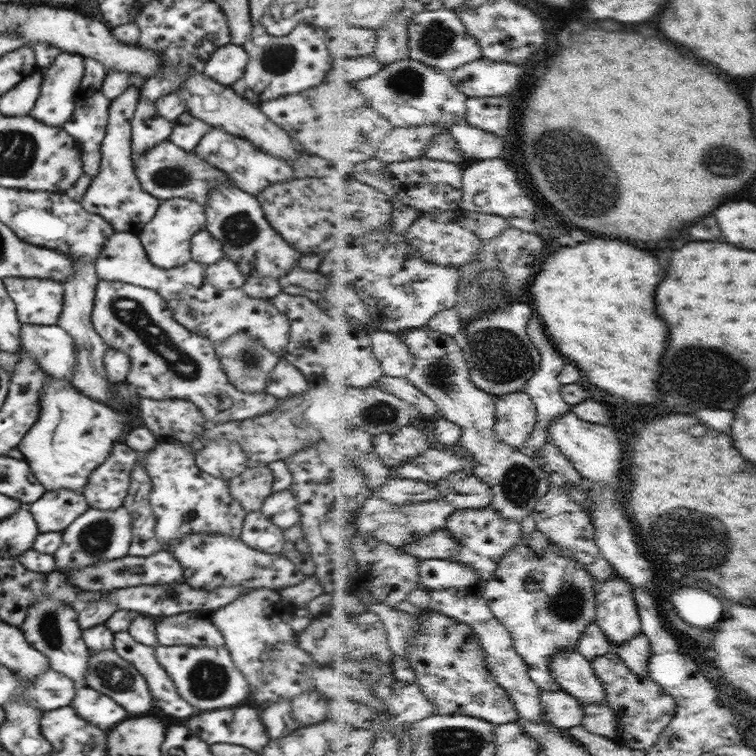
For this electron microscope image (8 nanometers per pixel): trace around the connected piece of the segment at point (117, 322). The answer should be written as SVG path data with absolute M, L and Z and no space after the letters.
M99 280L91 322L108 348L126 353L130 362L126 382L144 398L178 398L194 402L202 411L207 425L243 421L280 405L274 396L266 392L248 394L230 383L214 343L176 322L166 300L155 290L120 281Z

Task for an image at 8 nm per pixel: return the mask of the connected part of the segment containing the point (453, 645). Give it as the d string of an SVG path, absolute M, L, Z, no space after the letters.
M432 609L422 611L417 616L422 619L421 630L419 636L408 645L409 663L416 672L416 682L436 705L436 713L469 714L497 725L520 721L520 711L509 690L498 682L491 670L488 651L476 630L466 622Z

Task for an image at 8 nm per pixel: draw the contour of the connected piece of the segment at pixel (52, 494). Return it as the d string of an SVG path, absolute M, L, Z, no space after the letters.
M68 489L45 491L36 502L29 503L28 507L40 533L64 530L89 509L82 491Z

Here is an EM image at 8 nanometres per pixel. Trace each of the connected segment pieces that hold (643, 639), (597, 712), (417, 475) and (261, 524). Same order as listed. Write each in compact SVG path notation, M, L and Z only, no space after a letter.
M640 634L638 637L626 641L626 644L616 647L615 651L636 674L651 675L650 664L653 657L653 646L650 637L646 634Z
M608 703L606 704L584 704L586 716L582 721L590 732L607 736L611 739L618 739L620 719L616 711Z
M431 448L428 452L412 457L406 463L394 467L393 470L400 477L433 483L466 469L468 465L470 462L462 458L462 454L458 452Z
M260 510L247 512L240 537L246 545L265 553L280 553L285 542L284 529L272 523Z

